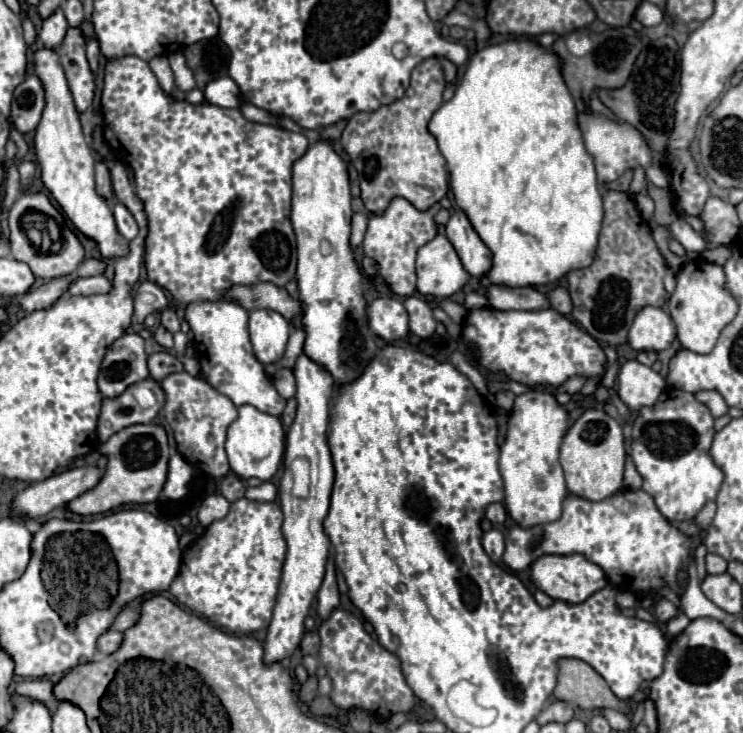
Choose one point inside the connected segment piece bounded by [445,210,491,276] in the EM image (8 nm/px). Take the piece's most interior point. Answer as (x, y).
(476, 257)

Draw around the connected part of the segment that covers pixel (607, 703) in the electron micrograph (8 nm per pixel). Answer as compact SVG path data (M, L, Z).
M561 658L557 666L557 686L553 692L555 698L573 702L579 708L613 708L623 714L629 712L627 702L619 700L609 690L601 674L597 674L587 662L577 658Z

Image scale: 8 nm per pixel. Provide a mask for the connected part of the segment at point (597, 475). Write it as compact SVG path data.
M587 410L567 432L561 458L559 458L567 490L575 496L587 500L605 500L623 488L623 464L625 464L625 446L623 446L623 430L621 424L607 416L603 410Z

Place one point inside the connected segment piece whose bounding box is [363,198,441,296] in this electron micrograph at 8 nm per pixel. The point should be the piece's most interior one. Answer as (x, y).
(392, 239)

